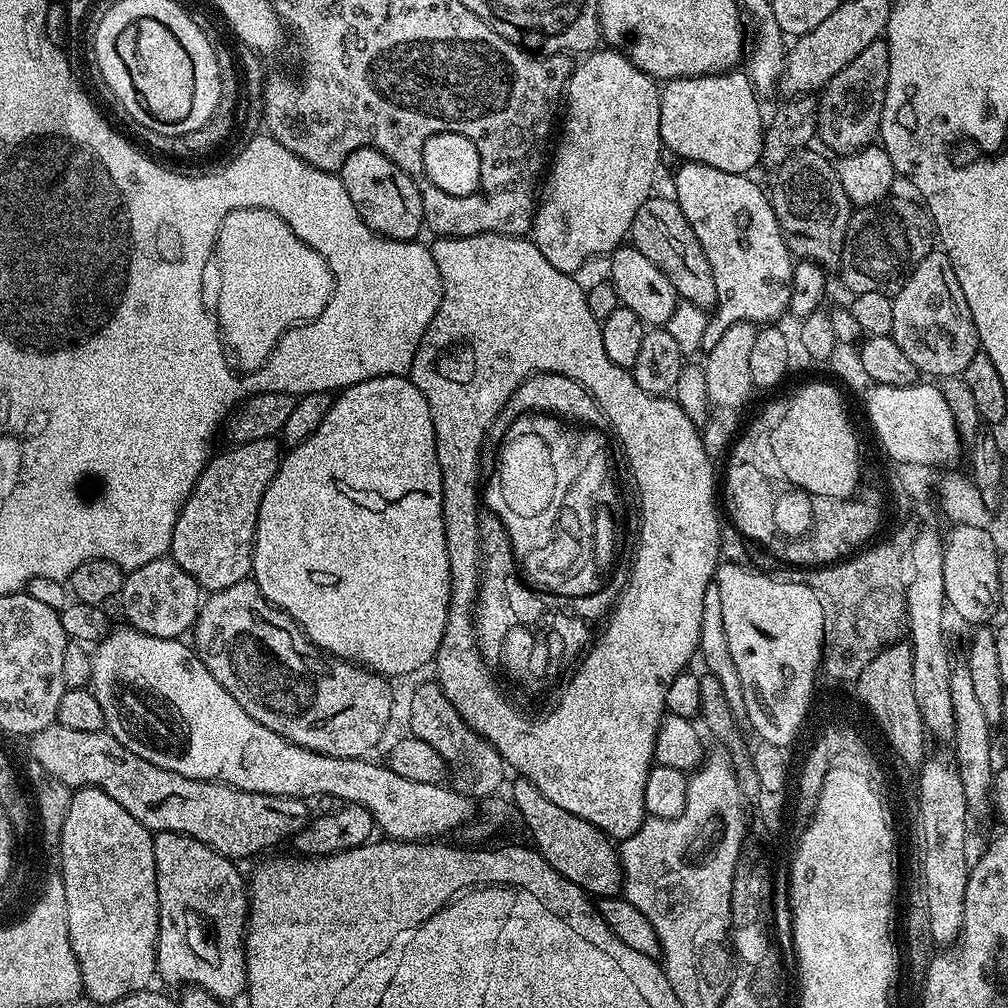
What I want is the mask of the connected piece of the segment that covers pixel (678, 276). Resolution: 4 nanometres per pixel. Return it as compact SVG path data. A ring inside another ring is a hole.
M653 194L646 202L642 202L642 206L638 206L638 214L634 214L632 223L630 244L646 254L646 258L650 258L650 262L654 262L654 266L658 266L658 270L662 270L662 274L670 278L670 286L674 286L681 301L692 303L703 310L715 305L714 274L702 250L702 242L698 242L698 234L694 234L690 222L686 222L686 214L682 214L671 195Z

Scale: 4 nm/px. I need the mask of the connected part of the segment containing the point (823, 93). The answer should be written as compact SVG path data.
M879 40L866 46L820 90L816 105L816 134L817 141L826 145L829 153L841 156L858 152L879 137L888 80L889 50L887 43Z

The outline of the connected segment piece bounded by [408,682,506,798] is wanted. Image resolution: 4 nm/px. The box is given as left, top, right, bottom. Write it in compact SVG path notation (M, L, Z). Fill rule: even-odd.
M435 682L420 684L408 700L408 724L411 735L422 742L429 743L441 755L447 768L447 775L452 776L451 787L469 798L486 796L492 798L504 784L506 765L503 758L473 730L454 710L450 698Z

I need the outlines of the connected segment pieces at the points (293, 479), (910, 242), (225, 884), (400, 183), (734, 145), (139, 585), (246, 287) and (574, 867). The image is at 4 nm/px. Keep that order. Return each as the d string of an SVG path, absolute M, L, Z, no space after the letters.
M379 376L358 382L343 389L333 399L326 418L301 444L280 461L280 468L274 474L262 502L258 506L256 537L252 543L251 579L265 598L280 608L308 637L329 656L367 666L385 678L408 676L424 668L436 659L436 651L446 630L448 603L452 597L450 558L446 554L446 530L442 518L442 470L438 466L438 450L434 422L430 418L430 406L408 376Z
M889 198L879 204L857 207L851 213L838 265L850 293L897 293L915 265L933 251L934 225L927 211L912 200Z
M158 832L154 836L154 862L156 863L156 885L158 886L158 910L160 911L160 929L158 930L158 942L156 943L156 970L159 979L169 980L172 984L179 986L195 986L210 995L216 996L223 1002L230 1002L236 995L243 993L248 987L248 967L244 961L244 938L246 925L248 923L248 901L250 899L246 880L240 877L240 872L235 863L216 852L208 844L198 842L189 836L183 836L177 832Z
M359 148L346 158L338 173L341 182L346 186L346 194L350 194L350 202L354 202L354 210L380 236L387 240L415 241L420 227L425 227L424 207L418 194L418 186L400 169L386 154L373 148Z
M729 70L714 76L670 80L660 93L660 142L679 159L714 166L743 176L761 163L766 116L760 113L758 91L747 71Z
M160 557L125 575L118 602L129 627L151 637L179 639L196 623L202 589L196 579L186 574L171 557Z
M236 208L230 214L226 214L226 218L220 224L220 232L216 235L216 247L214 249L214 264L220 267L220 293L216 296L216 310L214 316L219 323L219 334L223 343L229 344L231 348L235 348L237 362L242 364L244 374L251 374L257 368L264 367L268 362L268 357L277 351L276 344L285 339L288 329L296 327L298 324L318 318L318 314L322 314L322 310L326 310L326 306L332 300L332 271L330 266L322 258L322 254L318 254L310 246L306 246L306 242L299 240L294 234L294 230L290 230L290 226L282 218L278 218L278 214L274 214L265 208Z
M516 778L512 784L510 800L515 811L520 811L520 816L532 835L531 843L535 851L539 852L554 870L558 870L562 878L574 882L593 898L621 895L624 887L624 868L620 865L620 853L611 836L598 830L598 826L586 822L586 818L578 818L578 814L570 814L570 810L554 806L554 802L542 795L538 786L534 786L529 780Z

